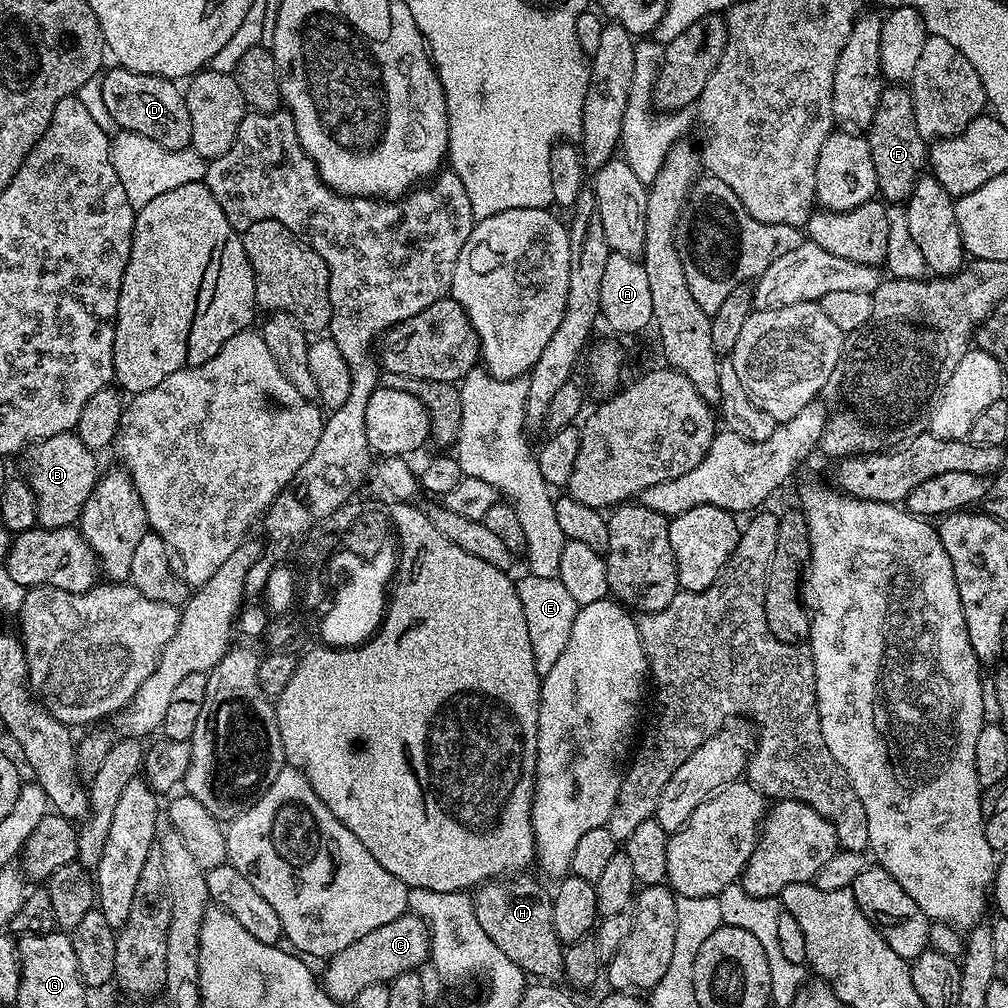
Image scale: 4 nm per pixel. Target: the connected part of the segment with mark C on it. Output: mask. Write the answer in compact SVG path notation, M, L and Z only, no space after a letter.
M405 914L394 918L394 922L386 922L386 926L378 926L378 930L370 930L370 934L358 938L358 942L346 946L346 950L330 957L325 963L328 965L324 968L324 976L322 972L322 983L324 989L330 994L330 998L334 998L341 1006L348 1006L355 1001L358 994L362 994L362 990L366 990L366 986L388 984L394 978L398 978L398 974L423 969L423 964L429 963L431 950L432 937L422 917L415 914Z

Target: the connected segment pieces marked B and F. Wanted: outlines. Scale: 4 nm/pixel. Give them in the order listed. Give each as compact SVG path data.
M71 431L54 434L54 438L38 441L37 444L31 445L23 453L22 459L24 459L23 479L28 481L29 486L31 486L36 495L37 525L42 528L73 527L79 521L82 514L82 506L86 502L86 498L90 498L98 479L98 471L96 472L97 453L90 451L82 442L82 438L78 438L75 431Z
M884 87L882 98L878 98L878 110L874 110L874 118L866 129L866 135L870 154L874 158L877 193L889 205L904 204L925 171L929 149L924 135L918 130L918 122L914 122L914 102L907 87Z

